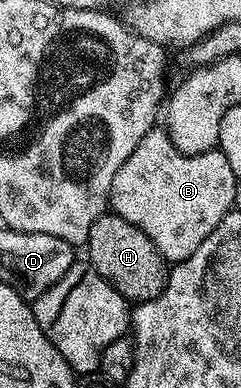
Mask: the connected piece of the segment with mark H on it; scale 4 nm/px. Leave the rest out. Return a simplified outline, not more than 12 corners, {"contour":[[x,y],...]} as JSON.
{"contour":[[102,213],[86,260],[129,303],[167,285],[169,262],[129,219]]}

